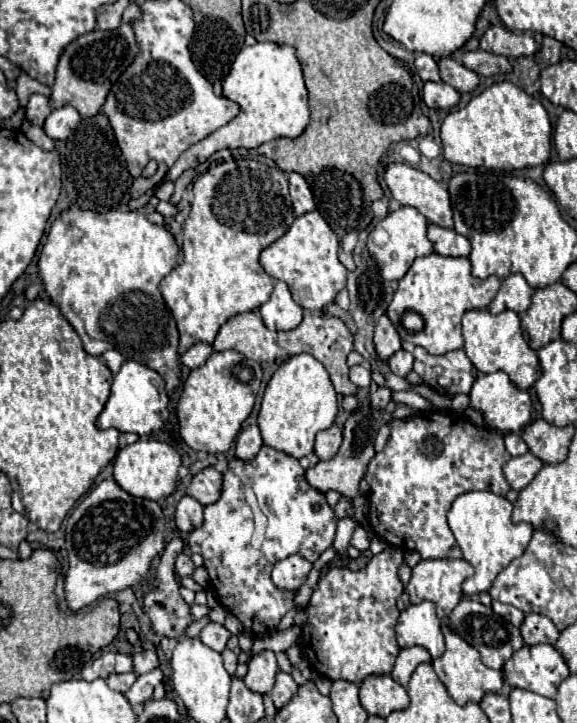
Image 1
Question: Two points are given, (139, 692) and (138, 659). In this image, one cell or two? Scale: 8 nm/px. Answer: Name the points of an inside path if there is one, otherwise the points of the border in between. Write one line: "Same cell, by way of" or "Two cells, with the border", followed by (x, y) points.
Two cells, with the border (137, 675), (146, 674), (150, 671), (153, 671), (154, 669), (160, 668)

